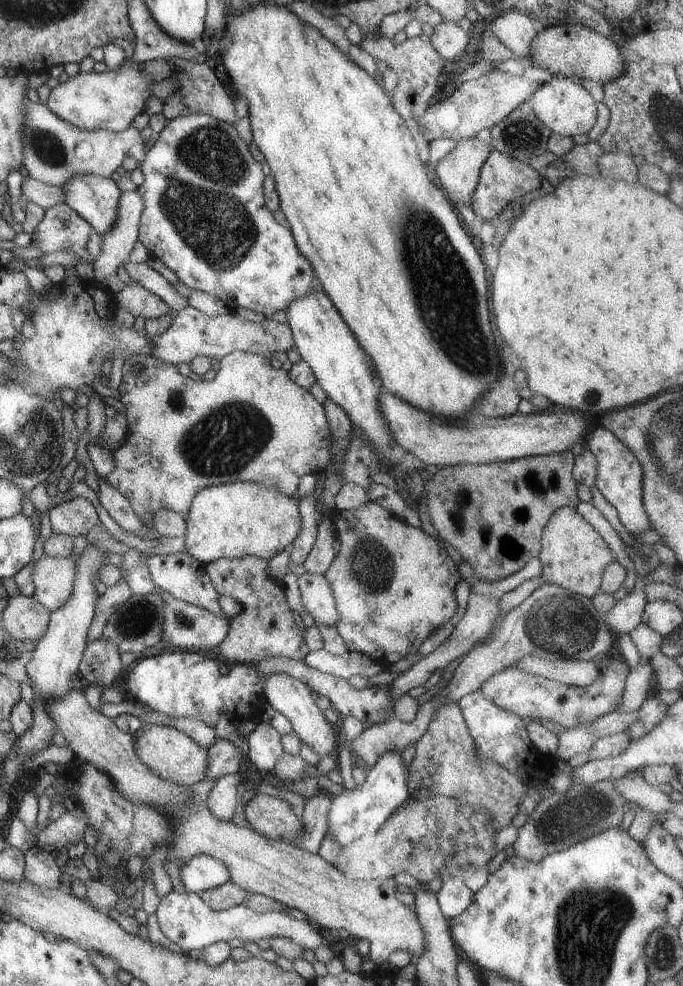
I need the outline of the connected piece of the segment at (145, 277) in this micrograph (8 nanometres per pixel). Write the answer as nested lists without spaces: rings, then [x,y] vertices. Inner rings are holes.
[[[121,262],[124,266],[127,276],[135,282],[139,282],[145,290],[156,294],[165,304],[167,304],[172,313],[177,313],[181,308],[187,306],[187,298],[179,294],[179,290],[169,283],[161,274],[151,269],[146,263]]]

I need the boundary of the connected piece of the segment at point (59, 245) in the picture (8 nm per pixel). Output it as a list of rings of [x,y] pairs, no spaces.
[[[65,203],[53,204],[45,210],[41,222],[31,232],[31,243],[44,254],[72,251],[93,264],[86,244],[92,228]]]

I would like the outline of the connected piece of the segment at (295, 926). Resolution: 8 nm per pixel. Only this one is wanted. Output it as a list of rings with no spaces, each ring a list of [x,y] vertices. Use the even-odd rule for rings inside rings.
[[[171,890],[160,898],[154,914],[163,935],[179,946],[185,954],[189,950],[200,950],[217,941],[227,941],[234,944],[238,940],[256,942],[260,938],[270,939],[275,937],[289,938],[289,940],[293,940],[294,944],[300,945],[300,948],[309,948],[312,951],[319,946],[327,946],[335,954],[338,954],[339,946],[325,942],[323,936],[319,934],[318,928],[309,921],[297,920],[278,912],[257,914],[255,910],[248,908],[245,903],[215,911],[211,910],[199,898],[198,893],[178,893]]]

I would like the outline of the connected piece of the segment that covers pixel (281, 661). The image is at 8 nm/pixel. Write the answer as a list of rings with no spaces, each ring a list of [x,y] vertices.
[[[275,656],[275,658],[263,658],[253,662],[252,667],[262,675],[266,674],[287,674],[299,682],[303,682],[309,690],[319,694],[320,698],[330,700],[332,710],[335,711],[340,717],[353,716],[357,718],[363,725],[367,724],[370,727],[373,724],[379,724],[385,721],[387,716],[387,706],[389,706],[389,692],[387,689],[380,686],[370,686],[361,690],[353,690],[346,679],[342,679],[332,674],[321,672],[311,666],[307,666],[304,660],[293,660],[291,658],[283,658],[283,656]]]

